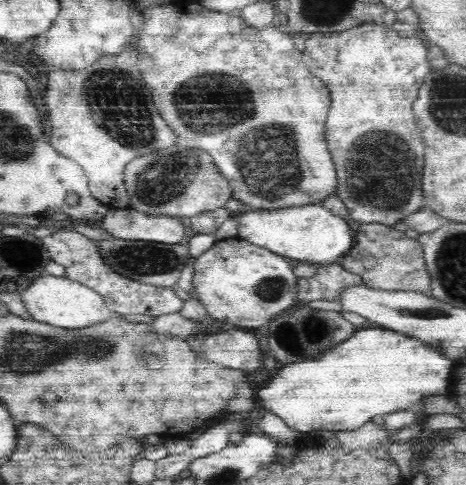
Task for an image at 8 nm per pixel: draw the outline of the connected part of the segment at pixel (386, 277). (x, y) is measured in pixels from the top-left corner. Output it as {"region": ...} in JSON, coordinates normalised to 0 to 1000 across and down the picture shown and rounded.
{"region":[[[820,458],[775,460],[762,505],[725,540],[738,553],[773,565],[790,590],[828,598],[899,598],[923,604],[925,565],[918,557],[906,505],[878,491],[867,476]]]}

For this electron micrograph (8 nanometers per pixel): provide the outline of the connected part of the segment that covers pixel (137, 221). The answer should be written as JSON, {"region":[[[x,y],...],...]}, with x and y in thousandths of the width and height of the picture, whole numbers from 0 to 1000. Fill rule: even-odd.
{"region":[[[266,429],[236,431],[206,462],[249,491],[318,495],[356,503],[399,501],[395,460],[361,441],[313,441]]]}

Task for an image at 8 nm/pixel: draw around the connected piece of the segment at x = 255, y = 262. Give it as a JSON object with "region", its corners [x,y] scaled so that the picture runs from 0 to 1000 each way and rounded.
{"region":[[[511,485],[466,495],[416,538],[410,616],[433,625],[446,656],[534,682],[567,680],[597,647],[635,627],[639,579],[616,530]]]}

